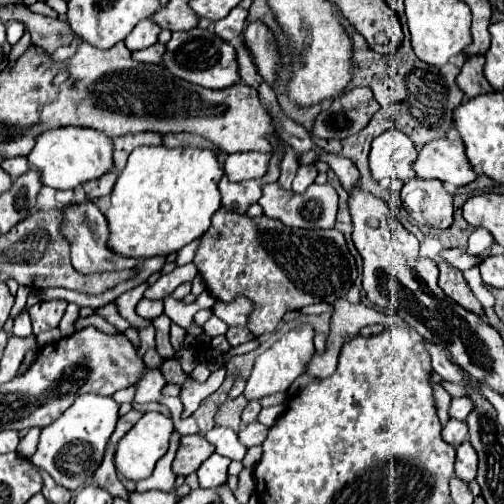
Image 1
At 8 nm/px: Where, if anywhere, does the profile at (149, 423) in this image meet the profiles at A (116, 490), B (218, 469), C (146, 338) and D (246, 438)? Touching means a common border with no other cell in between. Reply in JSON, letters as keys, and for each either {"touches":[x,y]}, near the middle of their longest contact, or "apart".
{"A":{"touches":[114,460]},"B":"apart","C":"apart","D":"apart"}

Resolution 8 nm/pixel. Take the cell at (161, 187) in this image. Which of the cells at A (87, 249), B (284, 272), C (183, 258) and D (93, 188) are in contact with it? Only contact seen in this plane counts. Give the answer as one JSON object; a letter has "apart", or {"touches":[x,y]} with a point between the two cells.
{"A":{"touches":[109,248]},"B":{"touches":[210,223]},"C":{"touches":[188,243]},"D":{"touches":[114,183]}}

